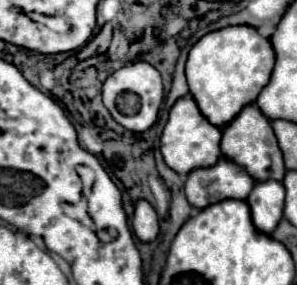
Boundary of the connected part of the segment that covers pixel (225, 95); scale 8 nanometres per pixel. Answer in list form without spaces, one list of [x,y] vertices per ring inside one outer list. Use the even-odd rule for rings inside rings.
[[[238,25],[238,27],[226,27],[220,31],[208,33],[190,49],[190,55],[186,61],[186,79],[190,85],[190,93],[198,103],[198,109],[202,111],[202,115],[206,115],[206,119],[216,127],[224,127],[226,123],[230,123],[230,119],[234,119],[234,115],[238,115],[238,111],[242,111],[242,107],[246,107],[246,103],[256,101],[258,93],[270,79],[272,67],[274,67],[274,49],[270,41],[260,37],[256,29]]]

